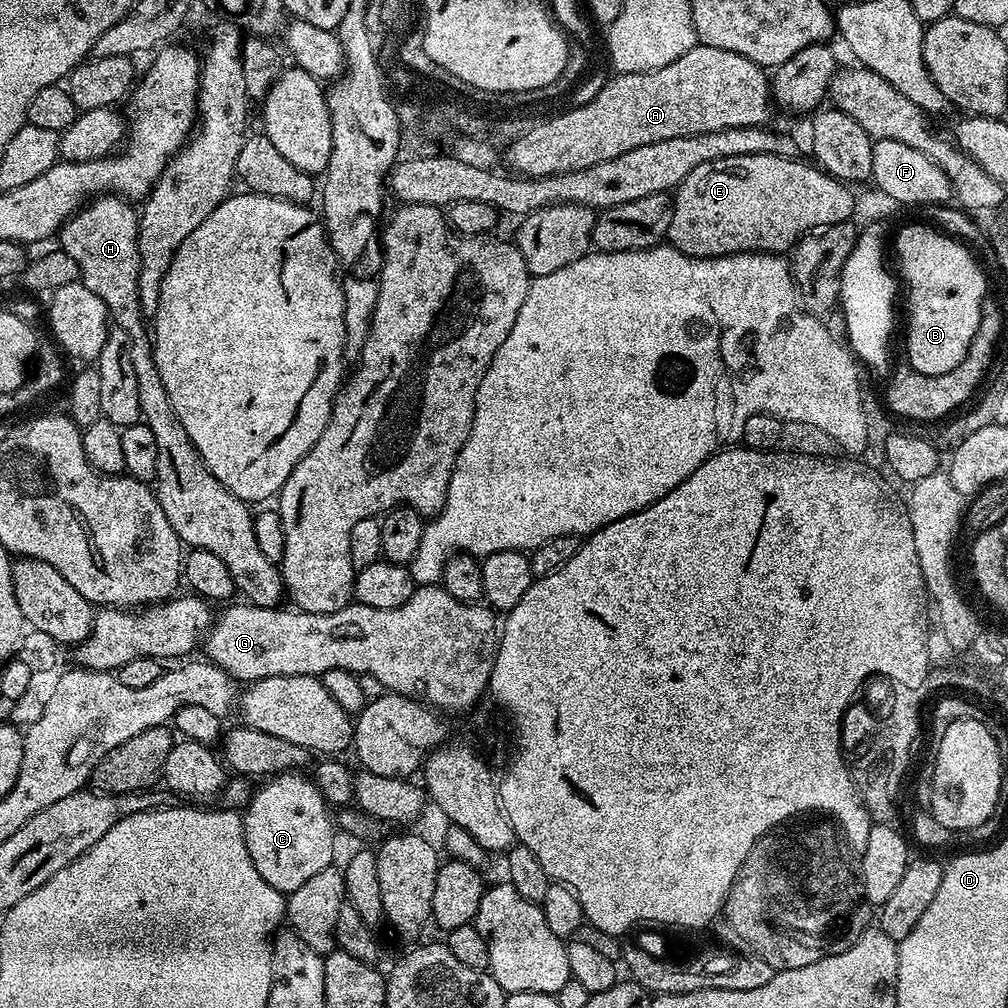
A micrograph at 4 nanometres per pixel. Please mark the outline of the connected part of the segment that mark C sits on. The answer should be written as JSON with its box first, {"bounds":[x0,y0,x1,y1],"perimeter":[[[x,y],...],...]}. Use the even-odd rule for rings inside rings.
{"bounds":[243,771,338,894],"perimeter":[[[303,771],[282,772],[265,779],[261,784],[264,785],[261,788],[259,785],[253,791],[252,799],[243,813],[246,850],[250,850],[250,862],[254,862],[254,870],[262,874],[264,881],[274,886],[274,890],[287,894],[298,890],[298,886],[302,886],[302,882],[308,881],[312,875],[333,867],[338,832],[334,827],[334,816],[328,813],[328,801]]]}

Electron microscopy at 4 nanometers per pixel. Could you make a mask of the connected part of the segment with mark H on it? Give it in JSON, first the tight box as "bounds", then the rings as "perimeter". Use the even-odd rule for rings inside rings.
{"bounds":[58,194,285,608],"perimeter":[[[101,194],[89,199],[84,207],[80,208],[60,227],[58,233],[59,247],[74,262],[78,262],[80,280],[106,306],[111,323],[117,328],[126,330],[128,341],[132,349],[130,359],[134,365],[134,378],[138,378],[138,402],[142,402],[142,423],[150,426],[158,445],[158,470],[154,481],[154,491],[158,502],[162,506],[162,514],[174,526],[174,534],[178,534],[181,545],[189,549],[201,548],[210,550],[217,558],[222,558],[226,570],[230,570],[230,576],[234,578],[237,593],[247,603],[257,604],[263,608],[277,607],[285,599],[284,579],[280,573],[277,561],[266,558],[262,550],[258,550],[258,538],[254,538],[254,512],[245,501],[240,500],[206,466],[206,462],[198,454],[198,450],[190,442],[190,434],[186,434],[186,426],[174,414],[174,406],[170,406],[170,394],[166,394],[166,386],[162,386],[162,378],[156,369],[156,359],[152,353],[154,347],[150,328],[146,323],[146,317],[140,308],[138,298],[138,270],[140,269],[140,255],[138,254],[138,230],[140,229],[140,217],[137,209],[131,208],[129,201],[119,194]]]}

